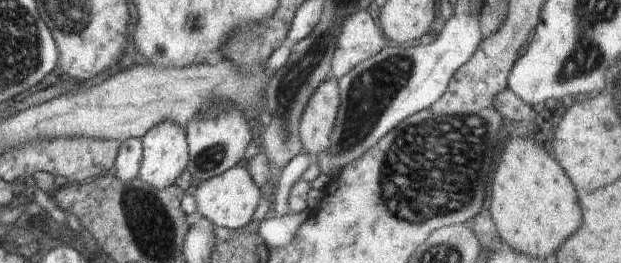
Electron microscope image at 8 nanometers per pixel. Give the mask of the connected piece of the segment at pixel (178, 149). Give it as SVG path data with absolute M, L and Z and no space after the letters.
M164 120L156 124L141 138L143 144L143 159L140 165L139 178L156 189L164 189L174 185L176 178L188 166L188 138L187 130L180 128L172 120Z

